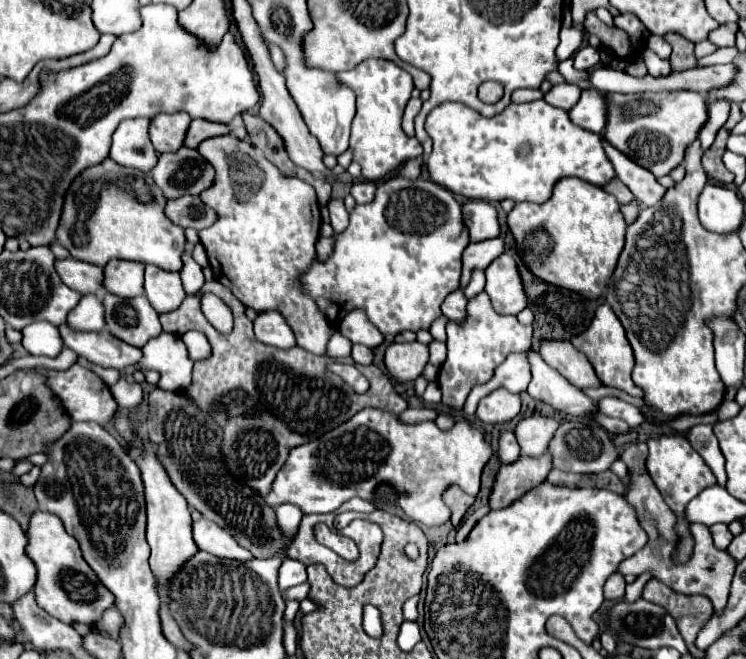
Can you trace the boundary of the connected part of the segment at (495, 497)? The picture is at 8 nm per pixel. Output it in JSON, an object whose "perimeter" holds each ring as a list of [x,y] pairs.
{"perimeter":[[[543,454],[539,458],[521,456],[517,462],[501,466],[491,494],[489,494],[489,508],[501,510],[511,506],[515,500],[525,496],[529,490],[539,486],[551,470],[551,456]]]}

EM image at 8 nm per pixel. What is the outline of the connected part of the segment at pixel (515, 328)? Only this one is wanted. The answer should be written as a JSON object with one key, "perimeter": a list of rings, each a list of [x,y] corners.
{"perimeter":[[[485,292],[469,300],[465,324],[457,326],[455,322],[447,322],[447,360],[437,376],[443,394],[441,402],[453,410],[461,410],[473,386],[485,384],[509,354],[527,352],[531,348],[531,334],[533,328],[519,324],[516,316],[497,314]]]}

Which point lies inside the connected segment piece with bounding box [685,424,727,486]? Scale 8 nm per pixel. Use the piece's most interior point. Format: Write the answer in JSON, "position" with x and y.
{"position":[702,438]}

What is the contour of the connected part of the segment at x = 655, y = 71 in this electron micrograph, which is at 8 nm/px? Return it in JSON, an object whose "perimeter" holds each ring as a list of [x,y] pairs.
{"perimeter":[[[647,48],[647,50],[643,52],[643,60],[645,60],[651,76],[667,76],[667,74],[671,74],[669,60],[661,60],[653,50]]]}

